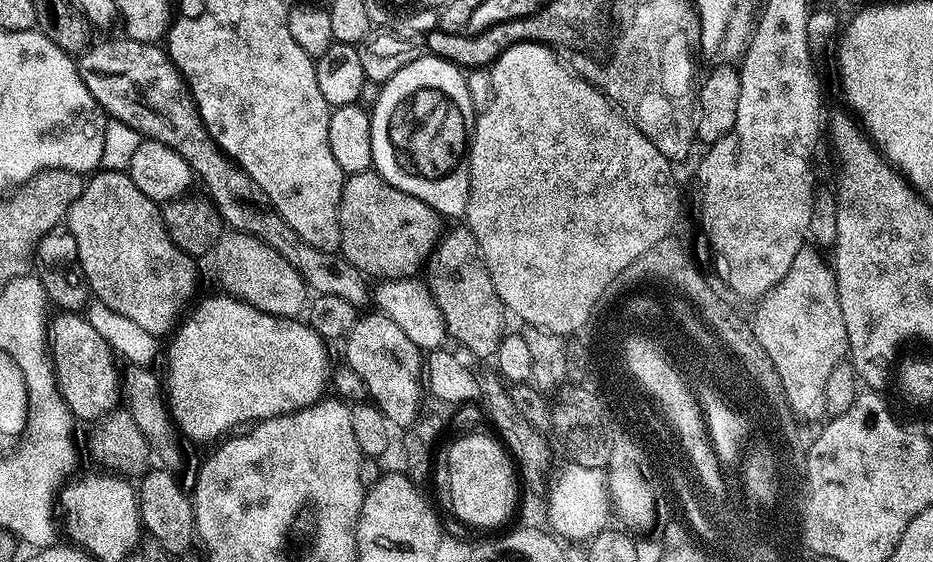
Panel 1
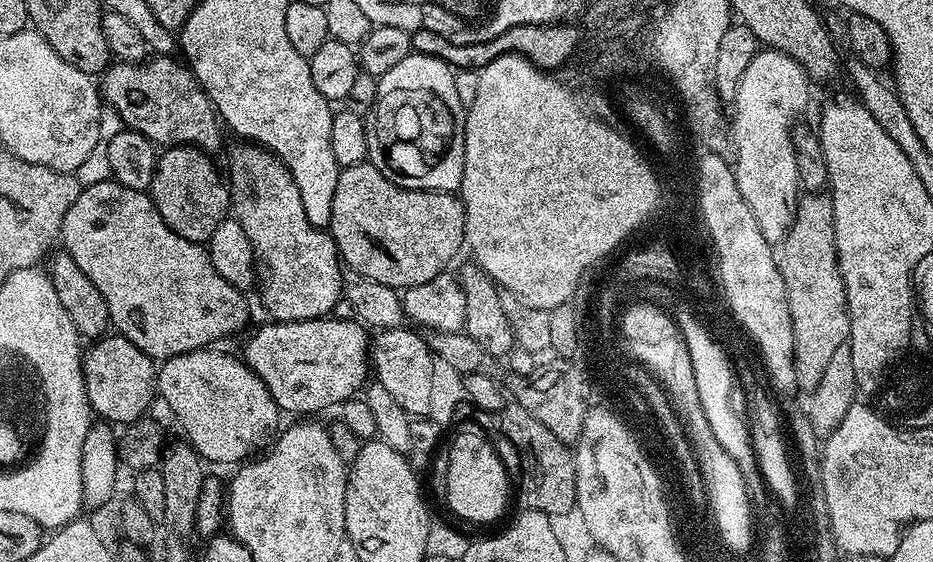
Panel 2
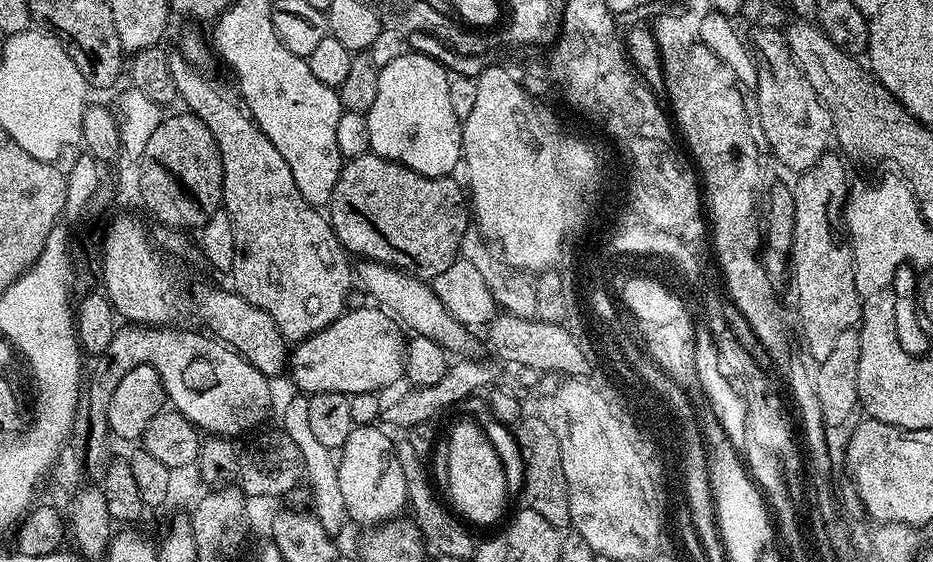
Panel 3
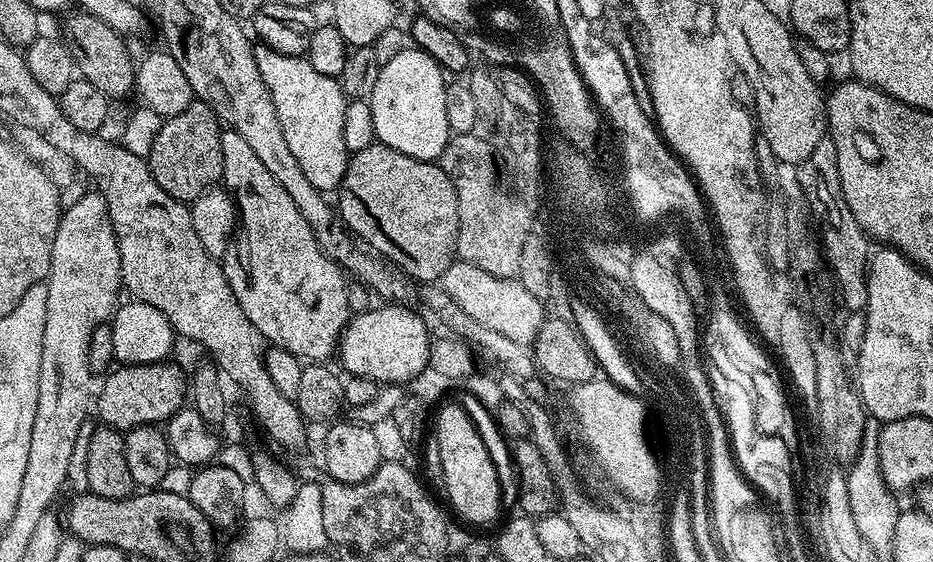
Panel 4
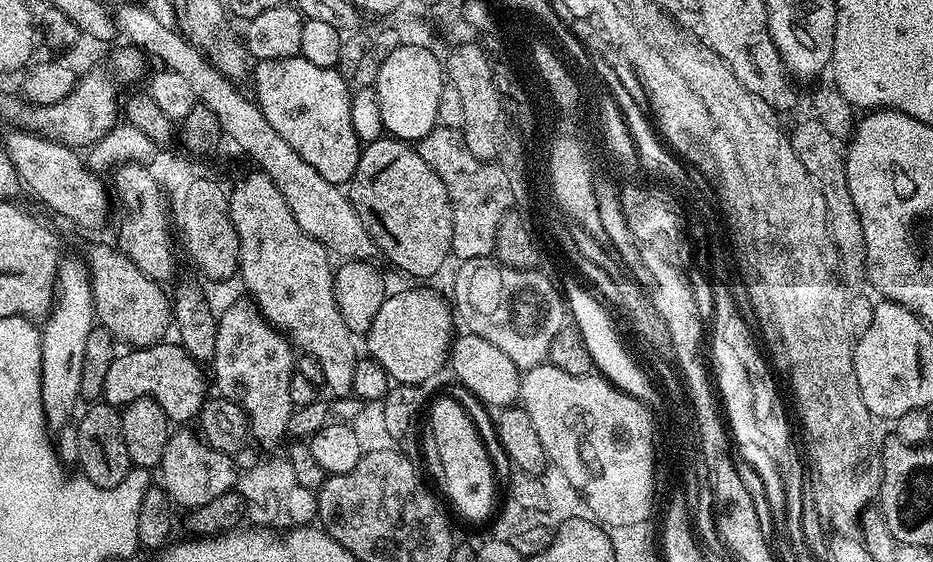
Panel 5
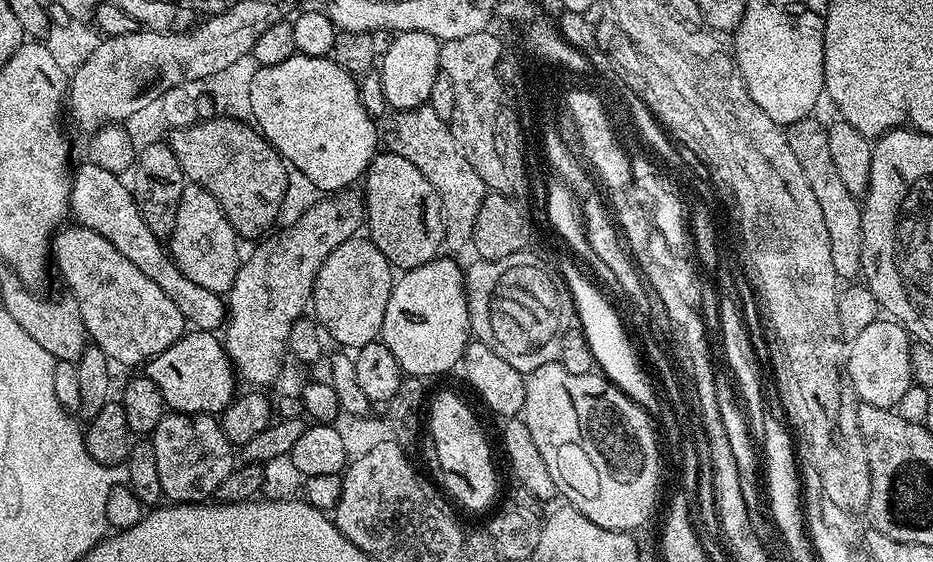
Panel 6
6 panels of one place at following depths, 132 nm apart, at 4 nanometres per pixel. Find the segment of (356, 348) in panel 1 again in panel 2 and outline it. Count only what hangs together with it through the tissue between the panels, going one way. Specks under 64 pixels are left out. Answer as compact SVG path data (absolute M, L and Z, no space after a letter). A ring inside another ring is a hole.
M408 326L377 331L370 340L370 368L375 383L386 386L386 391L394 397L394 402L398 402L398 406L402 406L409 417L424 418L432 408L434 355L427 339L419 331L416 333L411 330L416 331Z

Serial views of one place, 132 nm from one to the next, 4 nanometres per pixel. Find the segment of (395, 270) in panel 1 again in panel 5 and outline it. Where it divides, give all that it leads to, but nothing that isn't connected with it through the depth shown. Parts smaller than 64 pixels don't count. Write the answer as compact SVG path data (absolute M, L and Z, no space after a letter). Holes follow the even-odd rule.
M381 138L363 145L358 166L346 185L346 193L357 211L362 225L372 235L383 259L397 264L412 276L432 276L447 260L452 250L452 200L442 178L422 162L419 151L411 143L395 138Z

